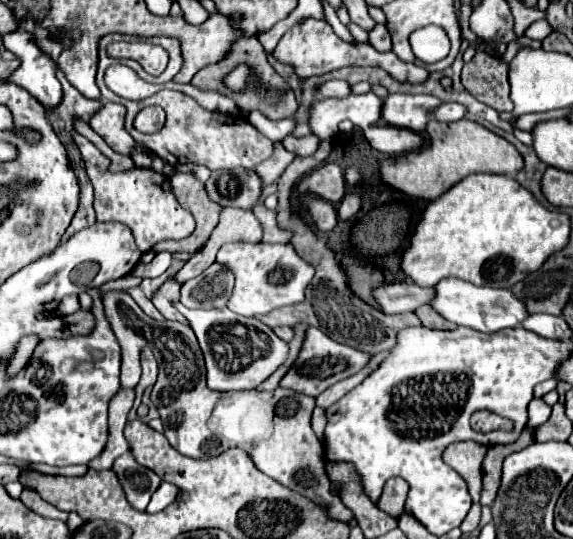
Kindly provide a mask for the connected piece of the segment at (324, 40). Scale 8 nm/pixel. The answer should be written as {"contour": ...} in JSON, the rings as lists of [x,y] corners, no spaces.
{"contour":[[[313,17],[295,25],[291,31],[287,31],[281,37],[281,41],[275,49],[275,57],[279,61],[291,65],[295,69],[295,73],[299,77],[305,77],[305,79],[313,77],[313,75],[325,75],[325,73],[341,69],[341,67],[381,67],[393,79],[401,81],[401,83],[423,83],[423,81],[427,81],[427,71],[423,67],[397,59],[397,55],[393,55],[393,51],[379,53],[369,43],[359,43],[359,41],[347,43],[333,33],[329,23],[313,19]]]}

